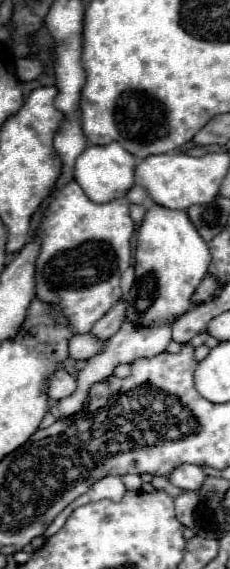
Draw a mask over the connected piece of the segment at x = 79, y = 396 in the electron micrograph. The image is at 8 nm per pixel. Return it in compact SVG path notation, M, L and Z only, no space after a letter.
M123 323L123 327L121 327L109 341L105 341L101 353L97 353L97 355L93 355L91 359L85 361L85 367L83 367L83 369L79 371L79 375L77 375L77 389L75 389L75 393L69 395L69 397L65 397L65 399L61 399L61 401L57 403L61 415L67 417L67 415L75 415L75 411L81 411L83 405L85 405L85 401L89 399L91 387L93 387L95 383L101 383L101 381L109 379L109 377L113 375L113 371L115 371L117 365L121 365L121 363L131 365L133 361L137 361L137 359L141 359L141 357L155 357L155 355L161 355L161 353L167 351L167 347L169 347L171 341L173 341L173 339L171 339L171 327L169 327L169 325L141 329L141 327L131 327L131 323Z

